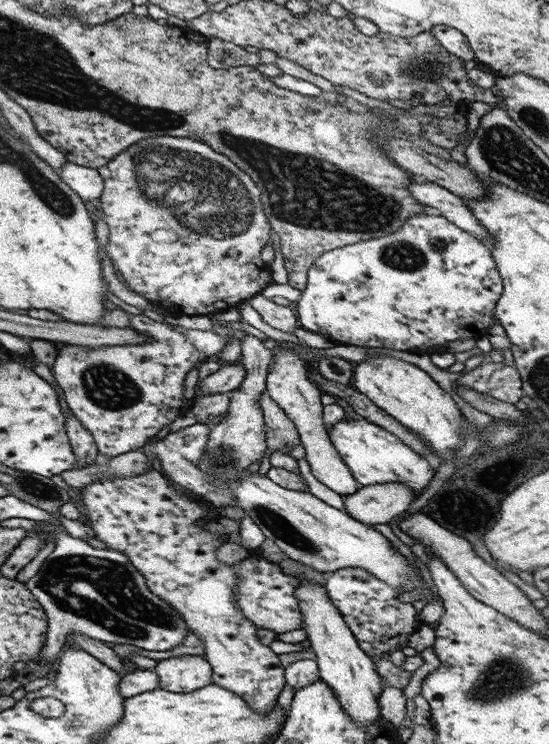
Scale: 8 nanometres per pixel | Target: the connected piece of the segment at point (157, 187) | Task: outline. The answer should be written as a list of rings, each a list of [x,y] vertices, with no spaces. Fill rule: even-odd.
[[[174,135],[146,138],[132,144],[120,154],[112,157],[97,171],[104,178],[104,190],[99,201],[100,216],[108,224],[109,236],[107,250],[113,264],[124,276],[126,284],[134,293],[144,297],[150,303],[162,310],[177,315],[216,315],[239,306],[243,301],[252,299],[272,283],[269,265],[266,265],[260,256],[261,250],[270,238],[271,224],[261,204],[260,189],[256,186],[250,175],[238,168],[227,156],[218,154],[205,142],[188,137],[175,137]]]

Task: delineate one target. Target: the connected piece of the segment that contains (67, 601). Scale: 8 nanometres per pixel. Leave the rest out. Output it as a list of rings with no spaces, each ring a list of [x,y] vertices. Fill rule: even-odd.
[[[56,518],[50,520],[56,536],[56,547],[38,570],[38,574],[28,580],[26,586],[34,593],[42,604],[48,618],[46,644],[42,648],[42,656],[37,663],[52,669],[58,662],[64,643],[68,642],[68,634],[82,632],[90,638],[115,644],[132,644],[148,650],[148,652],[166,652],[182,644],[182,640],[190,634],[186,619],[172,608],[170,602],[158,597],[146,585],[145,577],[132,565],[130,559],[122,552],[112,549],[94,548],[87,541],[72,537]]]

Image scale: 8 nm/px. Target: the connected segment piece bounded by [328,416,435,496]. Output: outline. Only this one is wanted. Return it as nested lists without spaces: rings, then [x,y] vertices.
[[[342,418],[332,429],[328,429],[328,434],[334,449],[362,486],[404,482],[404,486],[408,486],[416,496],[420,496],[434,476],[435,469],[430,467],[424,457],[403,444],[394,434],[364,418]]]

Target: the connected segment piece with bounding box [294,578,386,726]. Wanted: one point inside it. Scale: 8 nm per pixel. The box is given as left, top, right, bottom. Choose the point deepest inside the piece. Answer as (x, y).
(351, 674)

